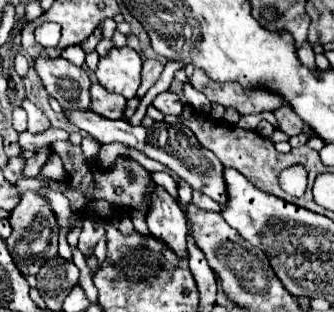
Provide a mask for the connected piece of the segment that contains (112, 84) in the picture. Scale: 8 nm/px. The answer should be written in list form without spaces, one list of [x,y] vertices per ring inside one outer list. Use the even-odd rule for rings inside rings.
[[[130,46],[112,48],[106,56],[100,58],[96,78],[108,92],[122,94],[126,100],[130,100],[136,96],[140,86],[140,70],[142,60],[136,50]]]

